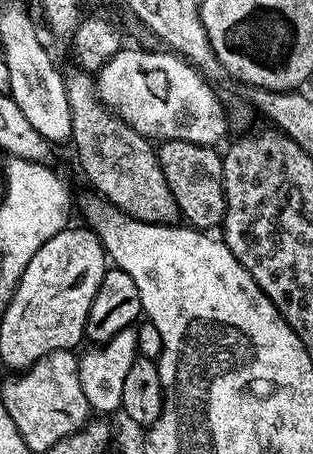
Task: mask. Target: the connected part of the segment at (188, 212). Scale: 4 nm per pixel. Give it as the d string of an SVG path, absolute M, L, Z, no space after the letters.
M165 140L157 147L158 161L165 180L177 203L181 217L199 231L217 229L226 216L226 195L223 188L221 153L211 145Z

